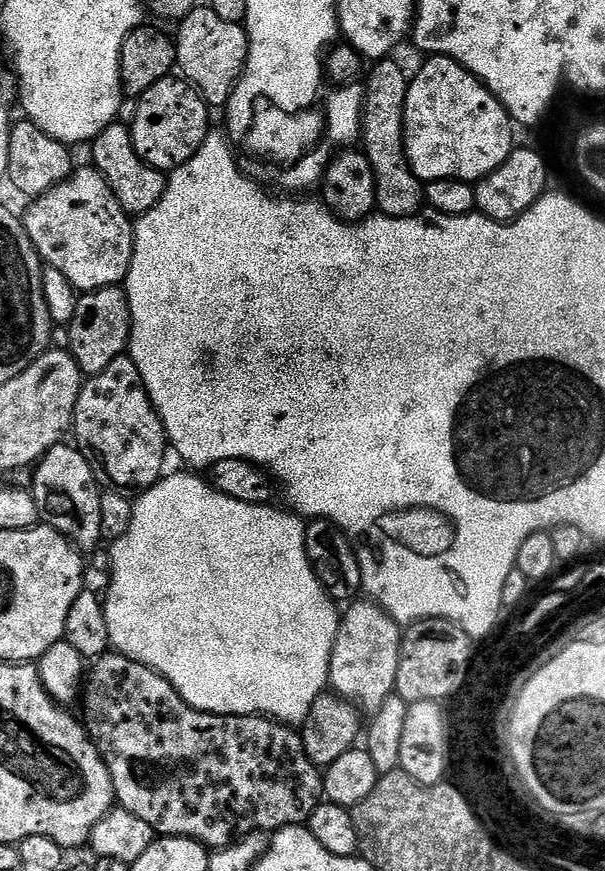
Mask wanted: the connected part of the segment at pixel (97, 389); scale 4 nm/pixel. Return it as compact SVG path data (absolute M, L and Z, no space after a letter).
M124 363L107 369L106 374L89 379L80 389L74 432L104 459L104 468L118 487L143 490L152 487L165 471L164 423L153 407L148 388L132 381L138 376L136 368L131 363Z

